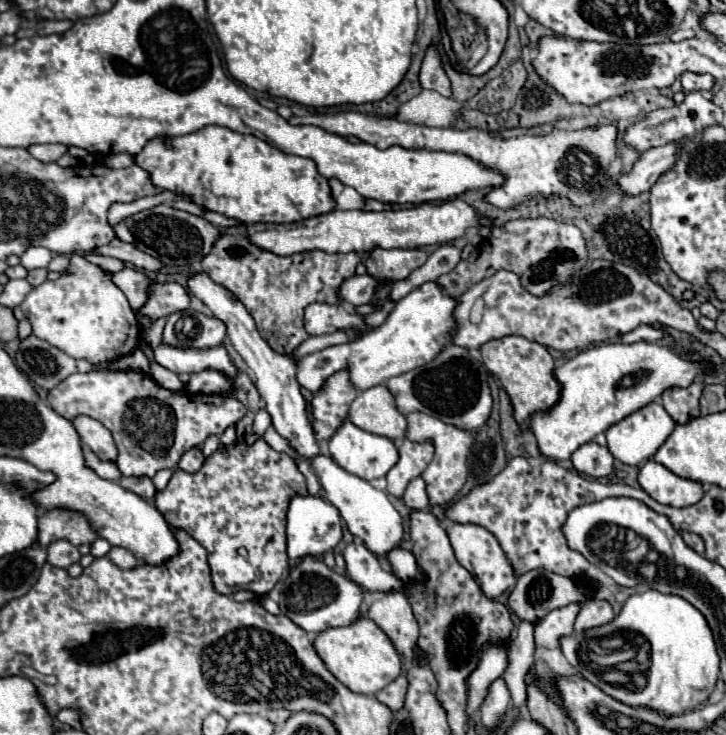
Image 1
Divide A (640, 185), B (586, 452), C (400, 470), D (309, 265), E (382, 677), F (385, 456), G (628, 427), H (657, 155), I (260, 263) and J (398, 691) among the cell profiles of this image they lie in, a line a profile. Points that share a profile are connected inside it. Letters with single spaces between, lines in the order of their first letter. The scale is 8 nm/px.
A H
B
C
D I
E
F
G
J

